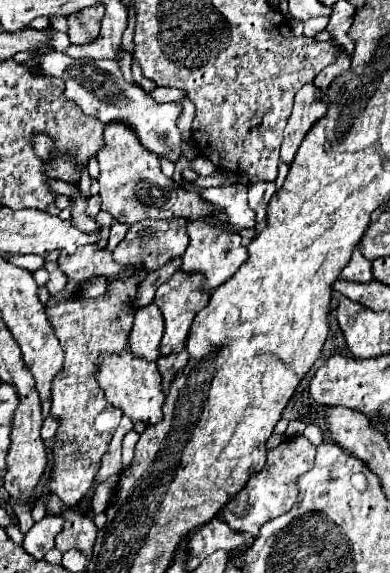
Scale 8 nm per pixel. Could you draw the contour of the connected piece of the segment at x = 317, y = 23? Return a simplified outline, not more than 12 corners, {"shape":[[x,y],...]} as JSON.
{"shape":[[327,16],[309,18],[303,26],[303,36],[313,38],[325,30]]}

